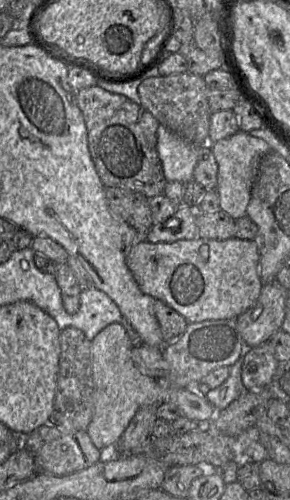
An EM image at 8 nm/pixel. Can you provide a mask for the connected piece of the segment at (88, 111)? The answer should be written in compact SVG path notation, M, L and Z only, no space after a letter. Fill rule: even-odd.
M99 86L76 91L77 104L87 128L88 148L96 172L105 187L117 187L143 194L147 198L164 194L167 180L157 151L159 121L140 104L122 94L109 92Z

